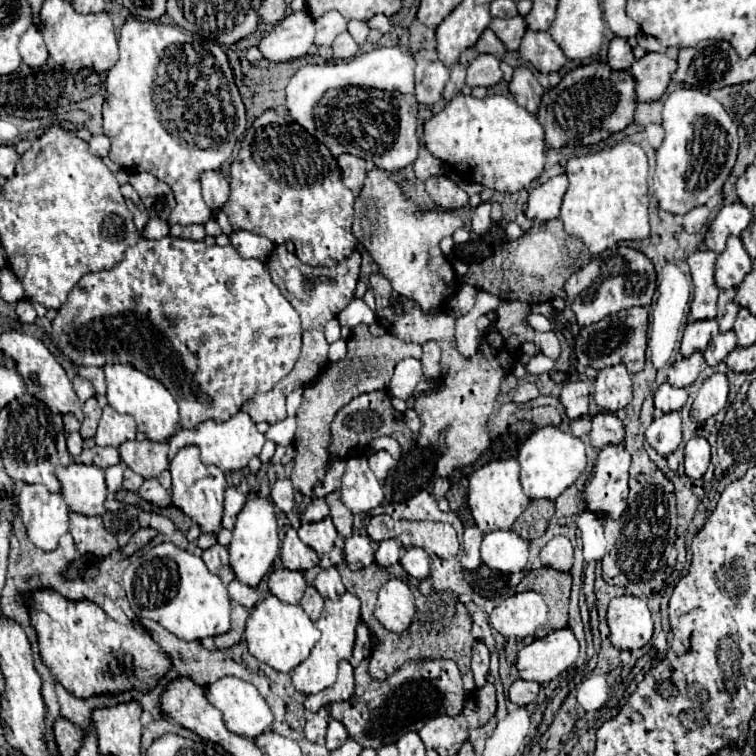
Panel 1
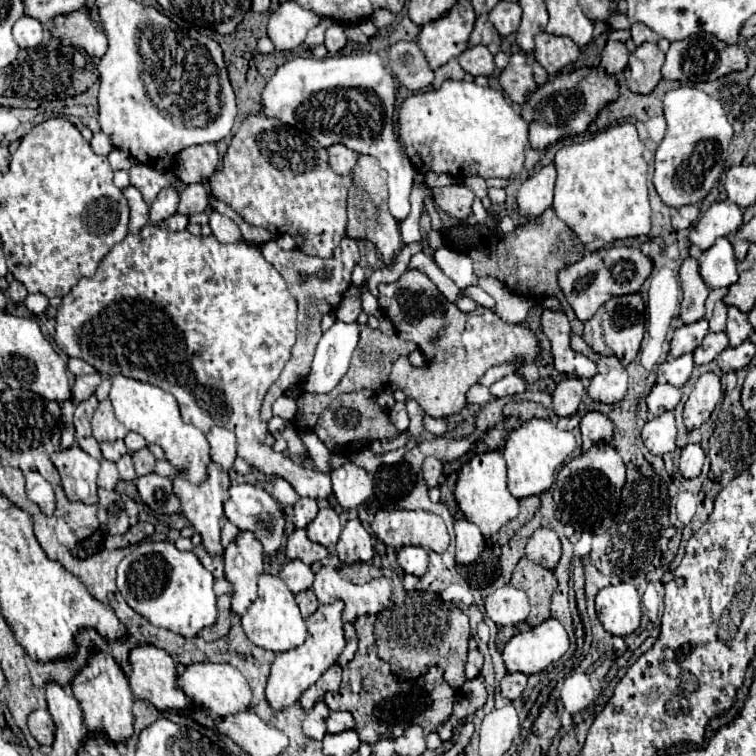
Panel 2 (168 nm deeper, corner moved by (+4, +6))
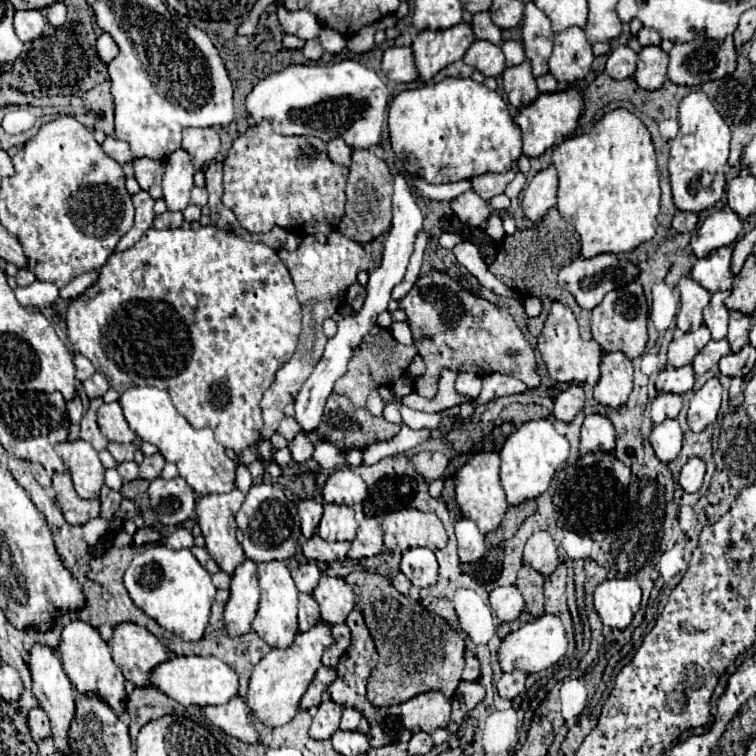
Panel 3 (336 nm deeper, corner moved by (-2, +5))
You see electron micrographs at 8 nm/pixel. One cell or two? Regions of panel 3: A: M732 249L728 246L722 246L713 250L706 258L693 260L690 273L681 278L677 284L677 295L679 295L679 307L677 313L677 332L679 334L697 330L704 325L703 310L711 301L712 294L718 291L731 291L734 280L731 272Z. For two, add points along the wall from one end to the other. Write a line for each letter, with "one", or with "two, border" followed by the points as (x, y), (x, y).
A: two, border (687, 275), (690, 275), (700, 283), (711, 295)

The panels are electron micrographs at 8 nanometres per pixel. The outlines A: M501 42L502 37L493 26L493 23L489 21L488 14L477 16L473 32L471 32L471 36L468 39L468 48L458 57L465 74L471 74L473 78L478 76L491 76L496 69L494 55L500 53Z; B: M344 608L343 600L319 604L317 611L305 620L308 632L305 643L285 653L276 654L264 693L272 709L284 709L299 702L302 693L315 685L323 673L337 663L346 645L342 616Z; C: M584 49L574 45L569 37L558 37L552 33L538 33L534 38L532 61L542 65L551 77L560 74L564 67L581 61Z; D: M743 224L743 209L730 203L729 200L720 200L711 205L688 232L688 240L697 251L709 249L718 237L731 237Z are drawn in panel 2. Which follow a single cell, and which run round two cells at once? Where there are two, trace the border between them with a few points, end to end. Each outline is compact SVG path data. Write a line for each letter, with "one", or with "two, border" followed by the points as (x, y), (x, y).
A: two, border (468, 48), (476, 44), (482, 44), (493, 55)
B: one
C: one
D: one

